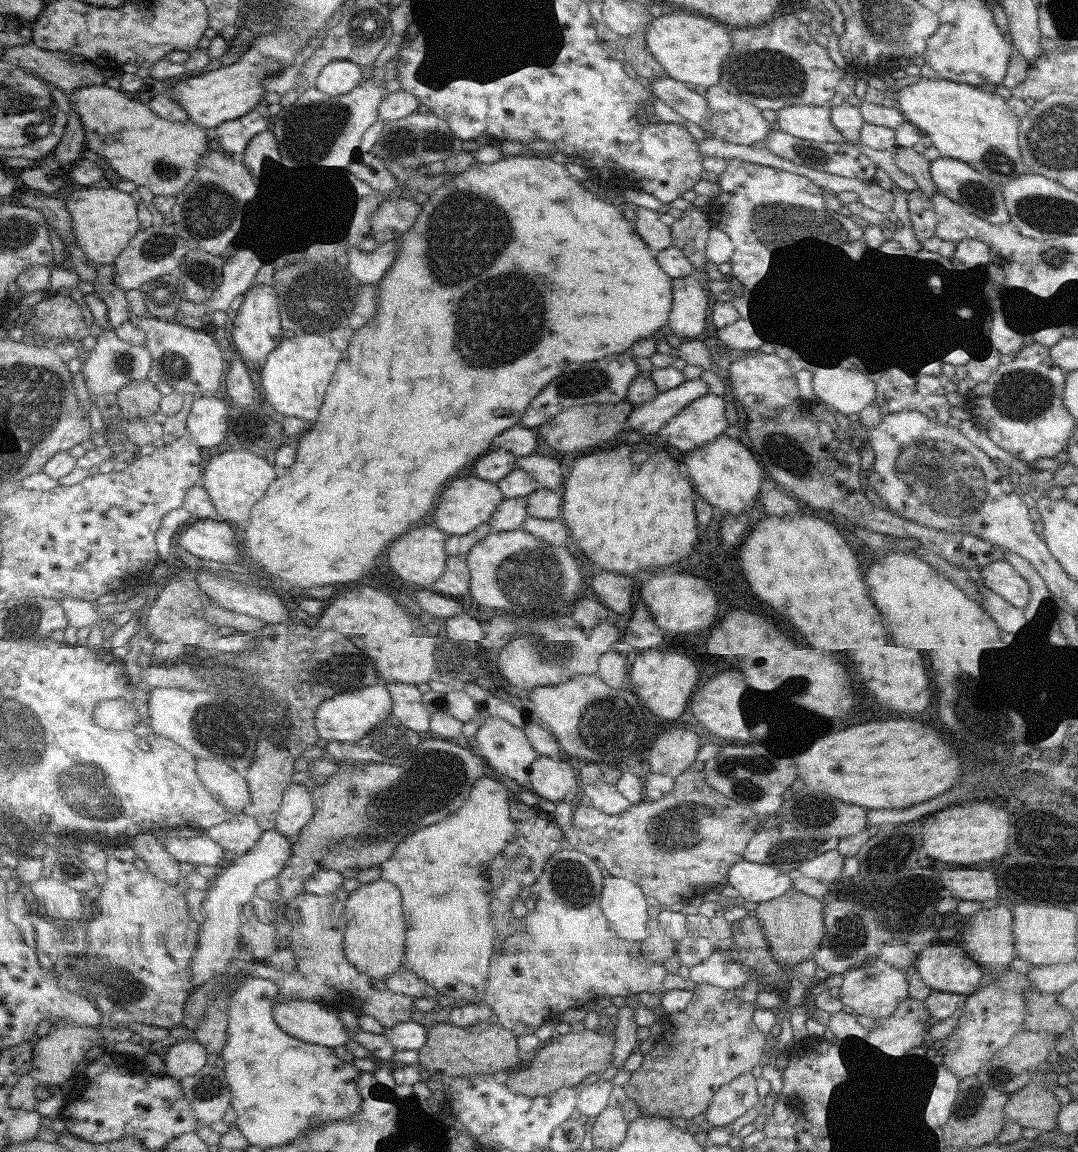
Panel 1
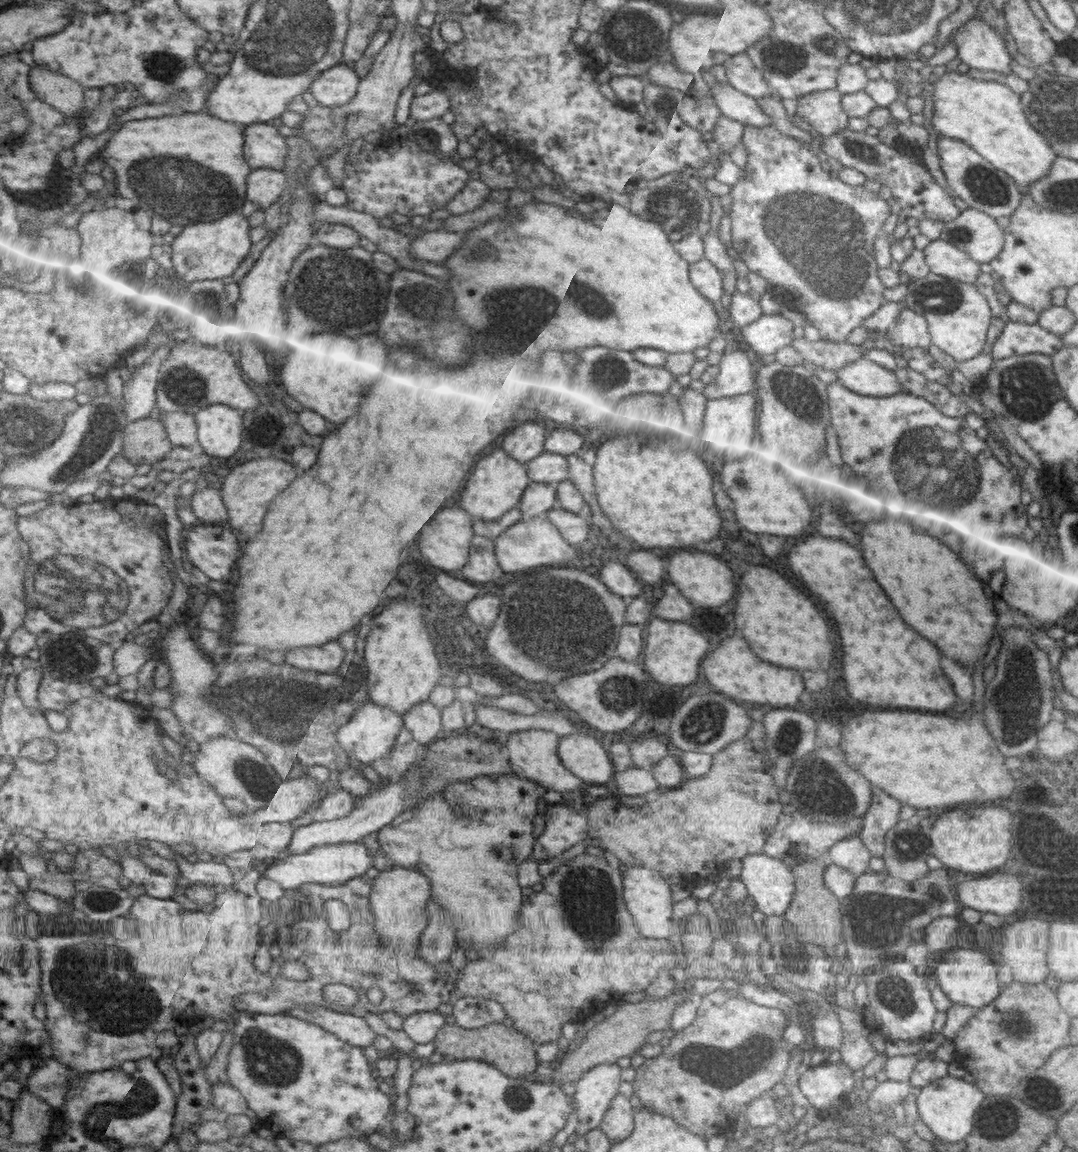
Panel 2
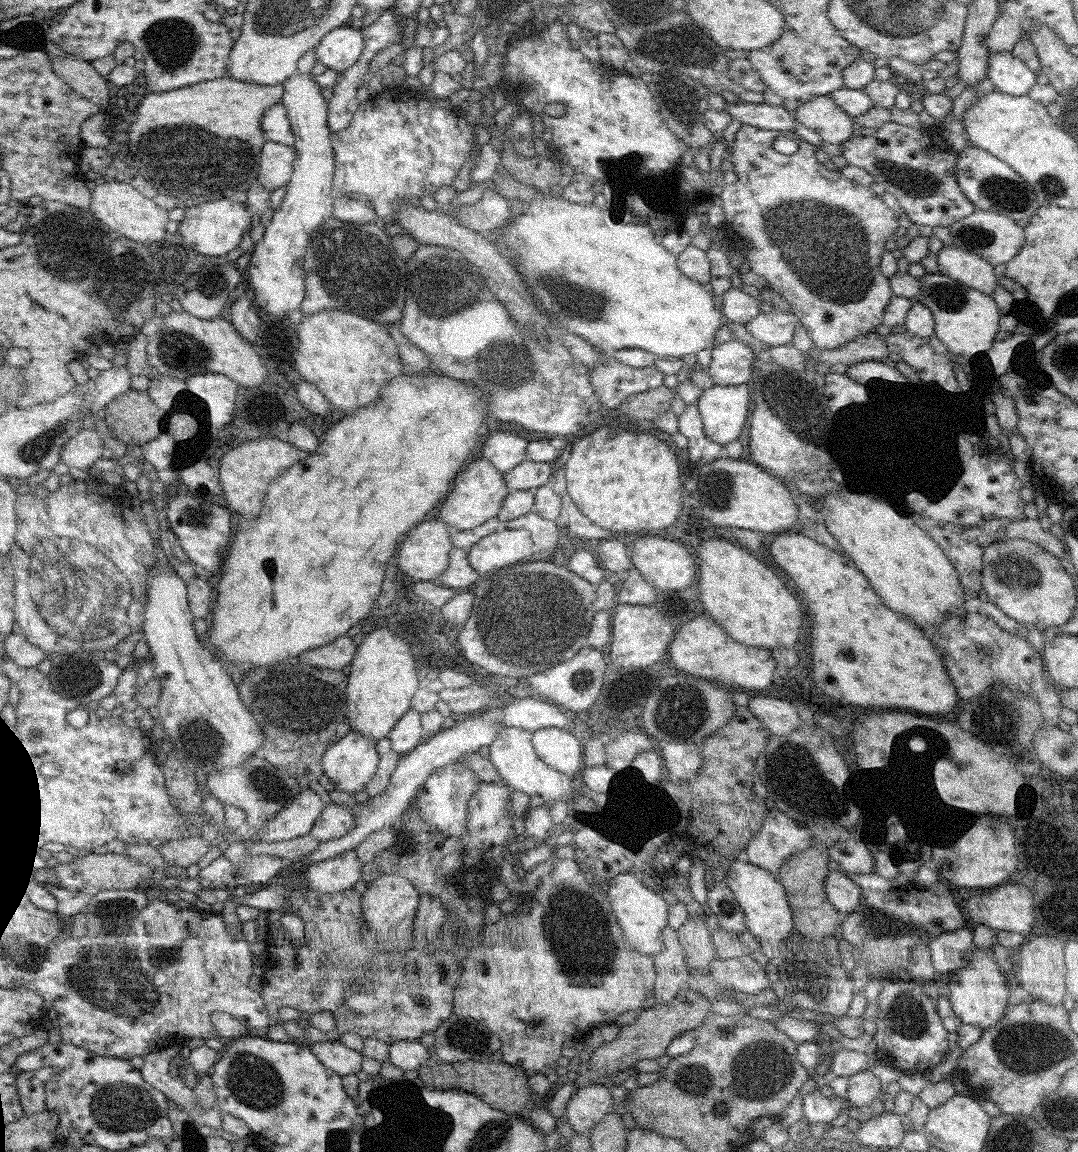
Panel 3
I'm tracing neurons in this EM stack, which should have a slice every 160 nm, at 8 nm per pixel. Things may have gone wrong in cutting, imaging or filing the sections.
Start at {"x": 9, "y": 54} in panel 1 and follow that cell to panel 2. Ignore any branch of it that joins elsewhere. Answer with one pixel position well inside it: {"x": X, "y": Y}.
{"x": 54, "y": 88}

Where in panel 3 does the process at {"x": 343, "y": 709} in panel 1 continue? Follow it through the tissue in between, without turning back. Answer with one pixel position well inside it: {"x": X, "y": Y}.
{"x": 354, "y": 762}

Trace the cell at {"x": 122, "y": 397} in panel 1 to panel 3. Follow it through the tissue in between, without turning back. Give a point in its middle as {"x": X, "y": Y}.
{"x": 135, "y": 419}

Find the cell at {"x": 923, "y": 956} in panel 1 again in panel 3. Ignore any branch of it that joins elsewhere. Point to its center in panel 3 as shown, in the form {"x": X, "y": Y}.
{"x": 979, "y": 996}

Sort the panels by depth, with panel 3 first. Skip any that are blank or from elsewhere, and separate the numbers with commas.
3, 2, 1

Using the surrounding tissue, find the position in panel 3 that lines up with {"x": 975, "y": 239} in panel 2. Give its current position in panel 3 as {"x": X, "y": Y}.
{"x": 983, "y": 238}

